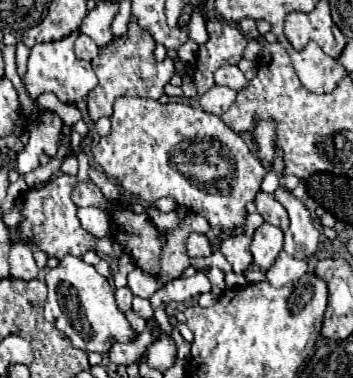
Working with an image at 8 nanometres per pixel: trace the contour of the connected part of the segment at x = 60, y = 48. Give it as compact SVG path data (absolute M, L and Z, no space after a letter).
M80 31L70 33L68 37L60 39L60 41L50 41L50 43L40 43L34 45L30 49L30 57L28 57L28 69L22 77L22 83L34 103L36 115L42 113L42 109L38 107L38 97L42 93L52 93L56 95L62 103L80 103L86 99L86 95L96 87L98 78L91 68L89 62L79 59L74 52L74 41L80 35Z

